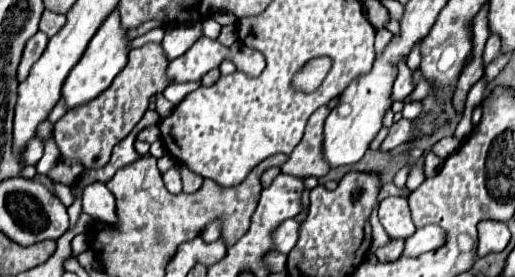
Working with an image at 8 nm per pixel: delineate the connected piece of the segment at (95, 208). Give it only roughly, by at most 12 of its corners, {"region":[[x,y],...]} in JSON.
{"region":[[103,182],[83,190],[83,212],[115,224],[115,198]]}

